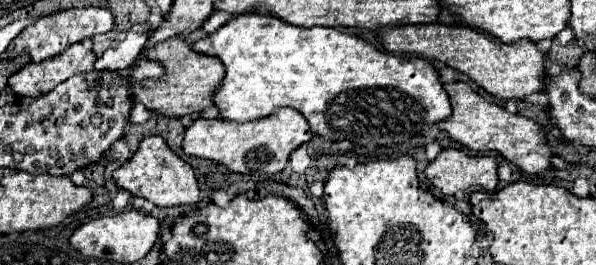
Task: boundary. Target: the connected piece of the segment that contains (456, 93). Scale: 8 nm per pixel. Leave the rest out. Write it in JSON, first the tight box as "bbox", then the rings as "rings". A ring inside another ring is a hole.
{"bbox":[436,82,554,174],"rings":[[[450,82],[444,84],[444,90],[448,92],[450,104],[452,104],[452,116],[438,122],[436,126],[444,130],[454,142],[466,146],[472,152],[498,152],[504,160],[512,162],[520,170],[528,174],[546,172],[550,168],[550,158],[554,156],[550,146],[546,144],[542,128],[520,114],[508,114],[504,108],[490,104],[484,96],[472,90],[466,82]]]}

